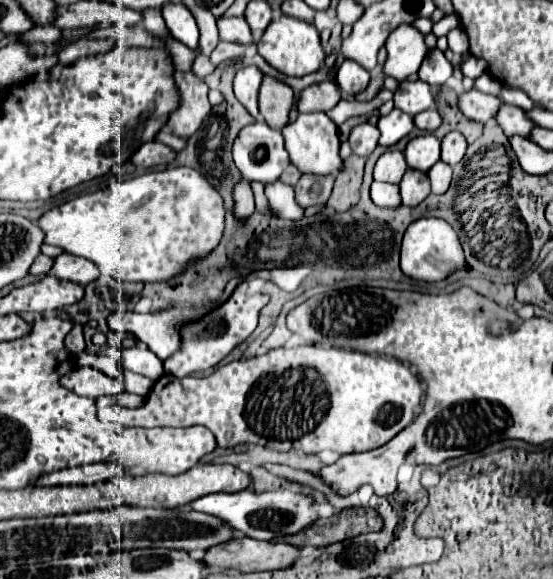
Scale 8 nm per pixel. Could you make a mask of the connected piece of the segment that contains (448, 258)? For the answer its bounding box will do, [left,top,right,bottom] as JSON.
[401,218,465,282]

